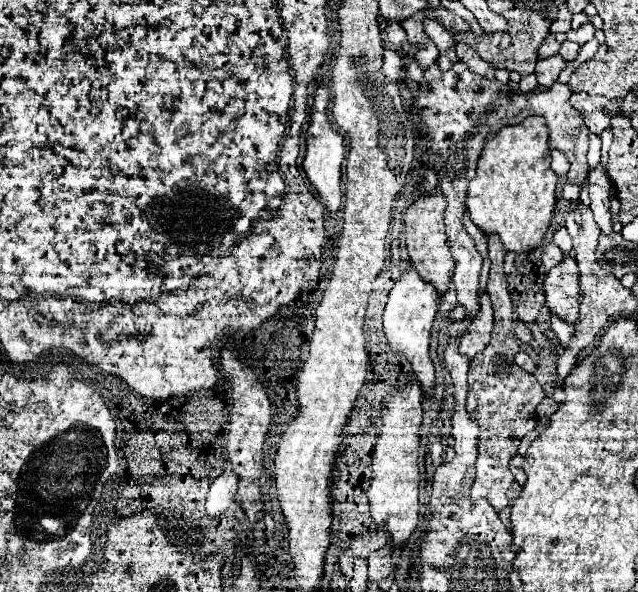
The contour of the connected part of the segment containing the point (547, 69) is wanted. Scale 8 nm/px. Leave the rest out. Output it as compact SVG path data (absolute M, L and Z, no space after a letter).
M554 55L554 57L548 57L548 59L538 59L538 63L536 63L538 83L542 87L550 87L552 83L558 81L558 75L566 65L568 65L568 61L560 55Z

